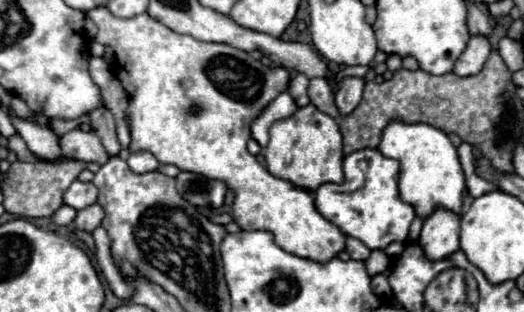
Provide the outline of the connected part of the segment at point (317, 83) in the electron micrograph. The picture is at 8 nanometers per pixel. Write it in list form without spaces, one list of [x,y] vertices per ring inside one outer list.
[[[312,78],[310,86],[308,86],[308,96],[310,96],[310,104],[314,104],[320,112],[338,118],[338,108],[334,104],[334,90],[332,86],[324,80],[324,78]]]

